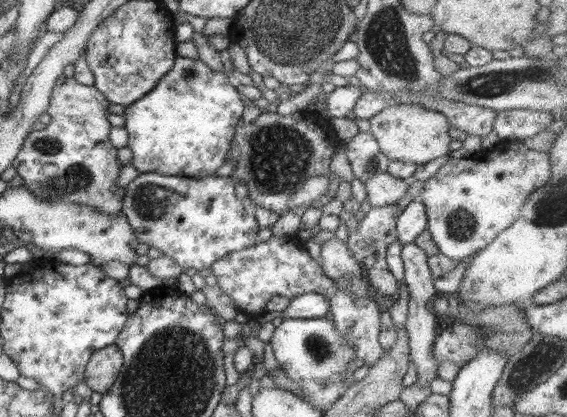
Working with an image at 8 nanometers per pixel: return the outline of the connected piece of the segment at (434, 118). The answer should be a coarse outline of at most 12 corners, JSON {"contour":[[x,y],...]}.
{"contour":[[388,105],[370,119],[381,152],[421,165],[451,153],[448,117]]}

